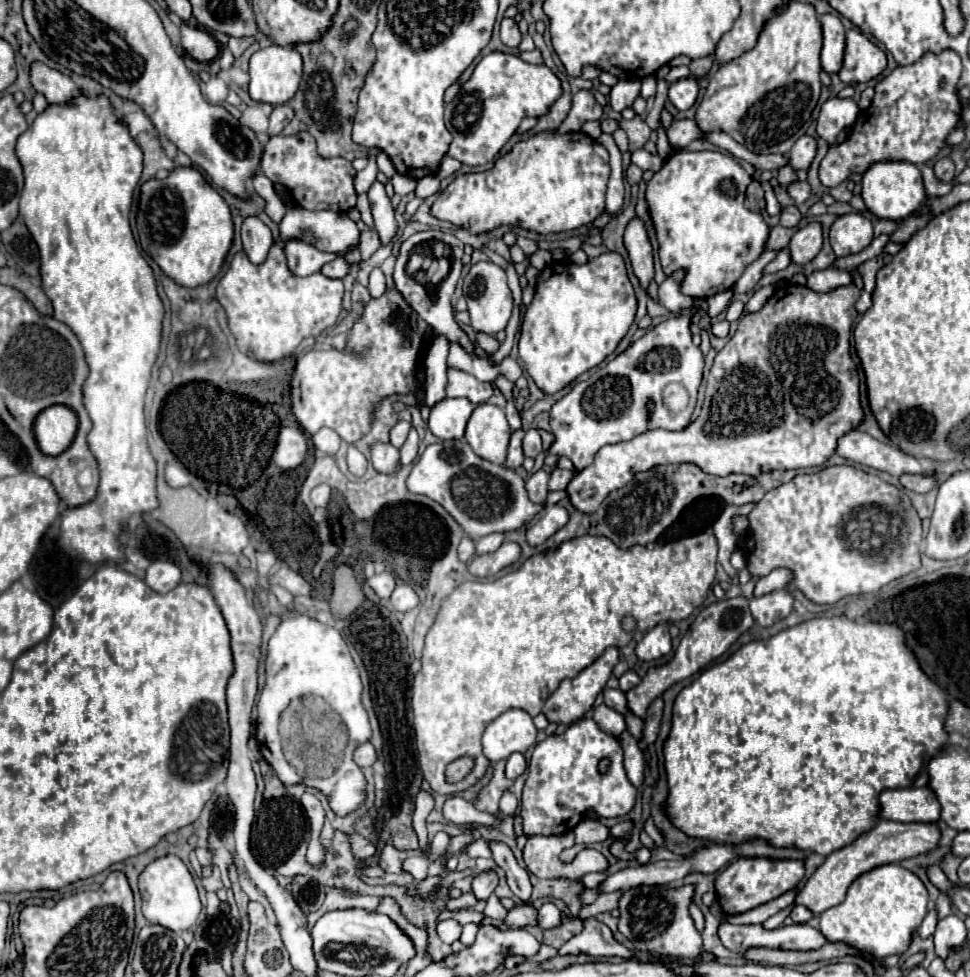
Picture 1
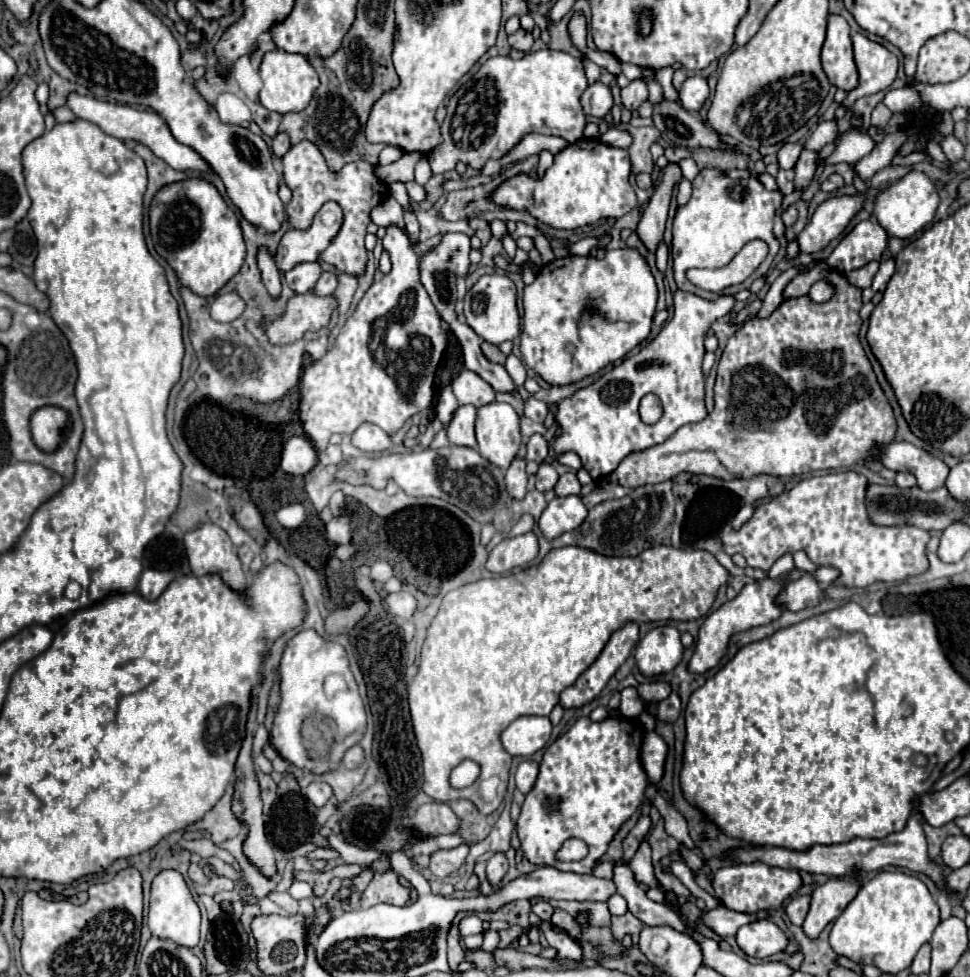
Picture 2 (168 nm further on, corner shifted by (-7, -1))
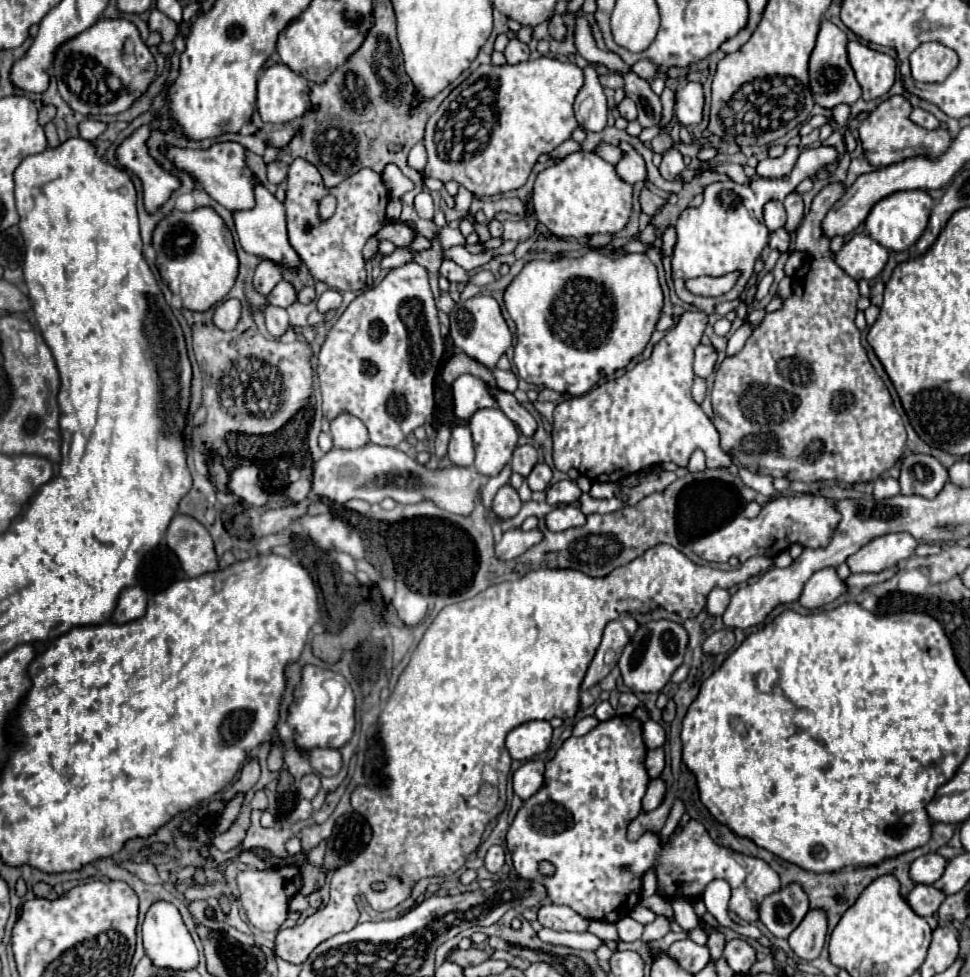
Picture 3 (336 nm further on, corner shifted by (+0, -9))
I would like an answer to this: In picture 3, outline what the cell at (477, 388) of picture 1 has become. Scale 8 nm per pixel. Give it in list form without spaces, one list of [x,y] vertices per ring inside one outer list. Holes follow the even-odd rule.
[[[460,375],[452,383],[452,395],[454,415],[462,421],[468,421],[478,409],[496,407],[494,397],[486,389],[486,383],[482,383],[482,379],[474,379],[472,375]]]

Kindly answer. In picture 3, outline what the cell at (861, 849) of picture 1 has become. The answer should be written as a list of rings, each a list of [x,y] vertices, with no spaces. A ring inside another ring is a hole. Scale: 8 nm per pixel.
[[[810,909],[806,913],[806,917],[802,919],[802,923],[790,933],[788,943],[800,959],[812,961],[820,955],[820,951],[824,947],[826,931],[828,931],[826,915],[822,915],[822,911]]]

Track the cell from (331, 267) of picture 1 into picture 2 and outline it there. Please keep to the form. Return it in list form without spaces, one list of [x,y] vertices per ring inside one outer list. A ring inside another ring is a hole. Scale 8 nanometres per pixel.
[[[325,271],[325,273],[319,277],[317,285],[313,287],[313,293],[315,293],[315,295],[331,295],[331,293],[335,291],[335,287],[337,287],[337,277],[335,277],[333,273]]]

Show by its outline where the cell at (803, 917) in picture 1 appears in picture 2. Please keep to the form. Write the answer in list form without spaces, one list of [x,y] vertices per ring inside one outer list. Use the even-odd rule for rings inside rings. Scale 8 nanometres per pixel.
[[[797,895],[789,901],[789,905],[785,907],[785,913],[793,925],[801,925],[805,921],[805,915],[809,911],[809,901],[811,901],[809,895]]]

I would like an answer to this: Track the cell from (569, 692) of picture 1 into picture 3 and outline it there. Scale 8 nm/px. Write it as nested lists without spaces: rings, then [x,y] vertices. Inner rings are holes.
[[[620,615],[616,621],[610,621],[606,625],[602,643],[582,681],[582,691],[598,685],[618,665],[622,647],[626,647],[626,643],[630,641],[630,637],[634,635],[636,629],[638,629],[638,623],[634,621],[632,615]]]

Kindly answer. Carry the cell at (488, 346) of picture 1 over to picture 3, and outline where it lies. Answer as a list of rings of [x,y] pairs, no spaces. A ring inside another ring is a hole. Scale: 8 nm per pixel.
[[[466,353],[454,355],[454,357],[446,363],[446,367],[444,367],[444,371],[442,371],[442,377],[444,377],[446,383],[452,383],[452,381],[454,381],[458,375],[462,375],[462,373],[470,373],[470,375],[474,375],[474,377],[480,377],[480,379],[482,379],[484,383],[488,383],[488,385],[496,385],[492,371],[490,371],[488,367],[482,367],[482,363],[478,363],[476,359],[470,359]]]

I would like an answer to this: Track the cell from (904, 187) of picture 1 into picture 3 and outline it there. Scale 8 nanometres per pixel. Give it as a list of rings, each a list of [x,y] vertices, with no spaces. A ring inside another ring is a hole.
[[[914,189],[914,191],[898,191],[894,195],[888,195],[886,199],[878,201],[870,215],[866,217],[866,229],[870,233],[870,237],[874,241],[878,241],[880,245],[884,245],[886,249],[892,249],[892,251],[906,251],[910,249],[918,239],[920,235],[924,233],[926,225],[928,225],[928,217],[930,217],[930,211],[932,211],[932,197],[922,191],[922,189]]]

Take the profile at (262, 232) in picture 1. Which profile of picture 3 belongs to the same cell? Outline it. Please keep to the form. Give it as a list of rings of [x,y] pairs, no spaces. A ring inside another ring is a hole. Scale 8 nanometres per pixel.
[[[266,303],[266,309],[264,309],[264,319],[266,319],[266,329],[278,337],[286,331],[288,327],[288,313],[286,309],[282,307],[270,307],[270,303]]]

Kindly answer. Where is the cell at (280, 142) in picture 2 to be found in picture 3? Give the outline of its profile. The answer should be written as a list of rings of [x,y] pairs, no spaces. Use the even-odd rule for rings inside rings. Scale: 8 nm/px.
[[[272,161],[268,163],[268,181],[270,183],[280,183],[286,179],[286,171],[288,171],[288,165],[282,163],[282,161]]]

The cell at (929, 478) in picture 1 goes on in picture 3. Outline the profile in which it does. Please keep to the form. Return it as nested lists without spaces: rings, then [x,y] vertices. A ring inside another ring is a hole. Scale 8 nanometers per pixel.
[[[886,477],[886,479],[876,479],[874,481],[874,497],[876,499],[886,499],[886,497],[894,497],[900,493],[900,483],[898,479]]]

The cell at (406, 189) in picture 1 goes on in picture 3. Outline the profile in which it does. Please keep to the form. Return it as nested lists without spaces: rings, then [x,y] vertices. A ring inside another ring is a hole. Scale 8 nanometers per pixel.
[[[426,191],[418,193],[416,199],[414,199],[414,209],[416,209],[418,217],[422,217],[422,219],[432,219],[432,217],[434,217],[434,203],[432,203],[430,193],[426,193]]]

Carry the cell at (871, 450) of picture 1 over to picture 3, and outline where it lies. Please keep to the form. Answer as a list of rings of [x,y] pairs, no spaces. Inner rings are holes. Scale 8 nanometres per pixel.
[[[912,453],[900,461],[902,495],[920,495],[932,499],[940,493],[946,479],[946,469],[932,455]]]

